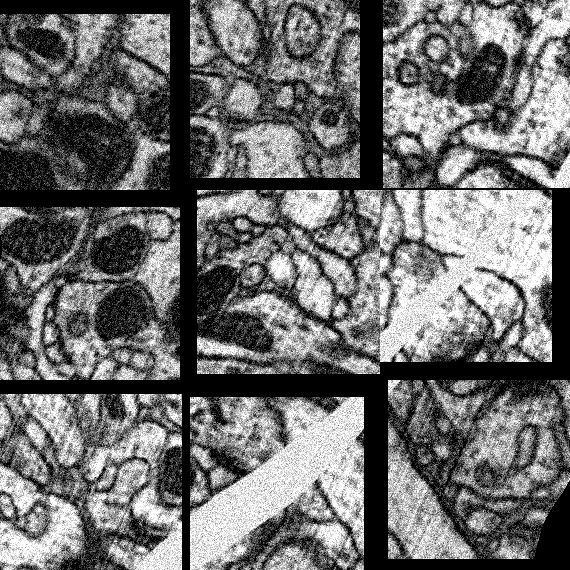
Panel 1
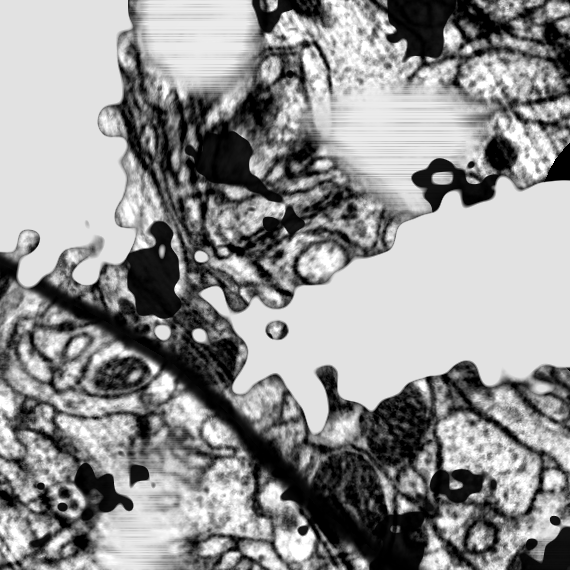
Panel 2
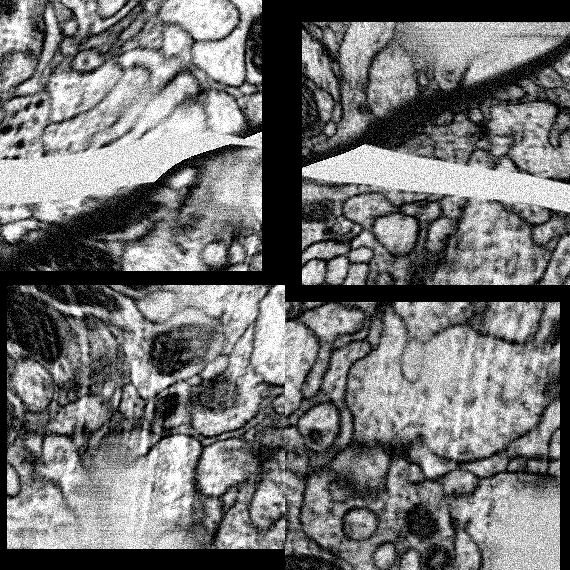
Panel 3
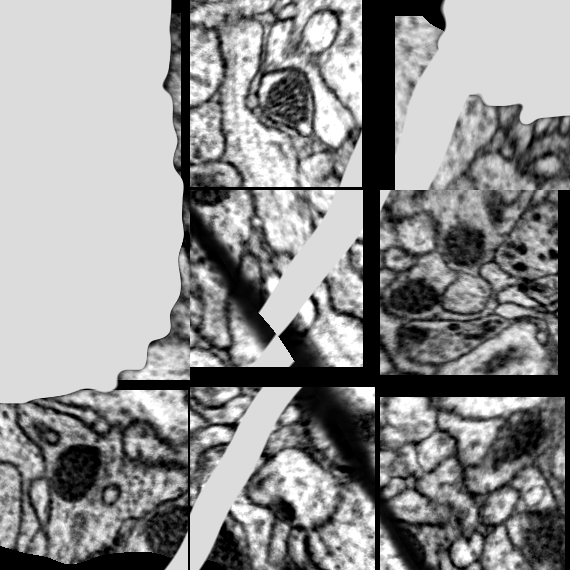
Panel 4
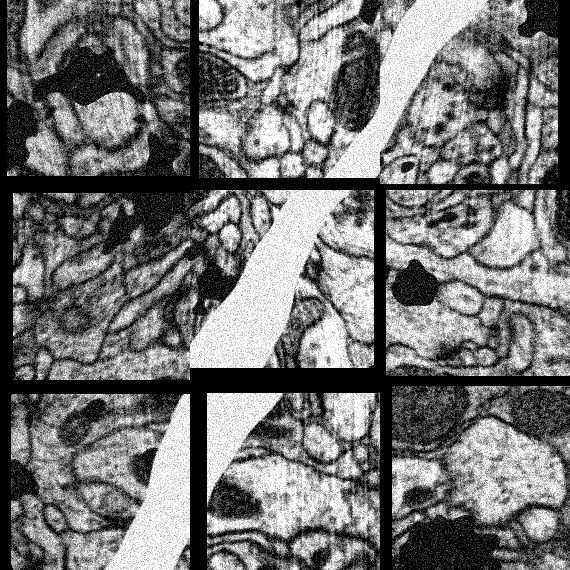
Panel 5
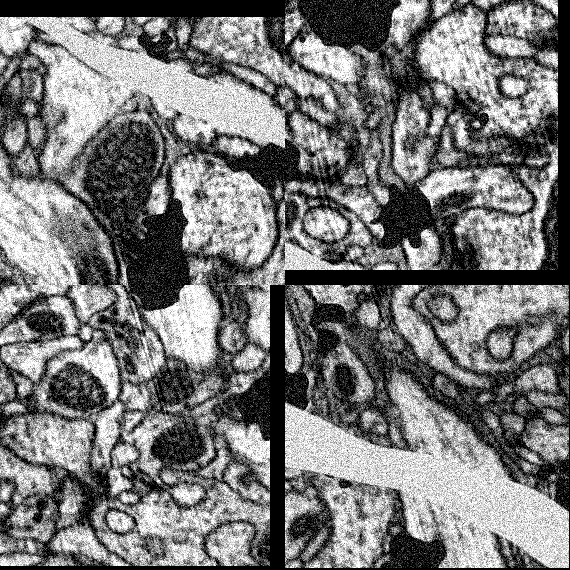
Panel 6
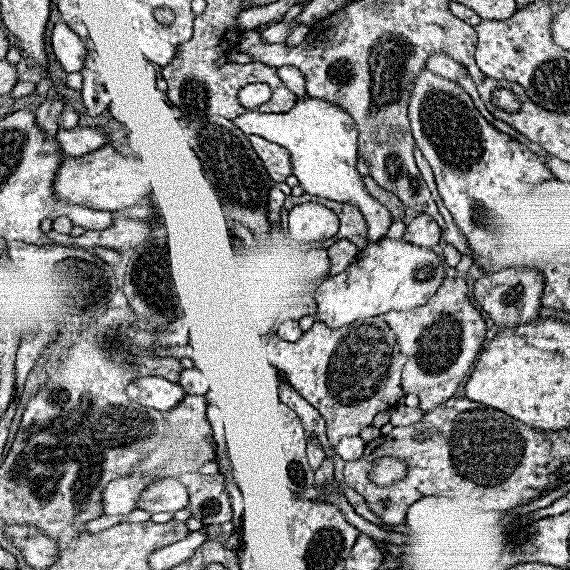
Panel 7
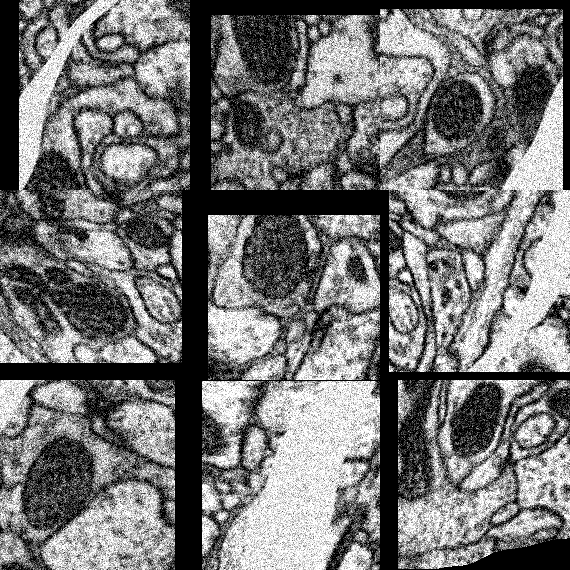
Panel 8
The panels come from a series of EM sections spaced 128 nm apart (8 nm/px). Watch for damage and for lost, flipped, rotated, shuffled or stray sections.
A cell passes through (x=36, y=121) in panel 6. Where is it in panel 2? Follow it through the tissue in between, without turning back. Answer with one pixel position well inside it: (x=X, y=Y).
(x=253, y=402)

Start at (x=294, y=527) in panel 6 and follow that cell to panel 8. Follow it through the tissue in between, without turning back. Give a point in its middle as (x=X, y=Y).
(x=297, y=405)

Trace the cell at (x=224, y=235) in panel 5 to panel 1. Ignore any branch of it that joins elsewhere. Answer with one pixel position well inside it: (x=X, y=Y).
(x=279, y=267)

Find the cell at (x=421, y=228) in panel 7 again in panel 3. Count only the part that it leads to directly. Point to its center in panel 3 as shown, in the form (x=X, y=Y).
(x=319, y=426)

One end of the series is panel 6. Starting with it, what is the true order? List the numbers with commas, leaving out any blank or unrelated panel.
6, 2, 1, 3, 4, 5, 8, 7

